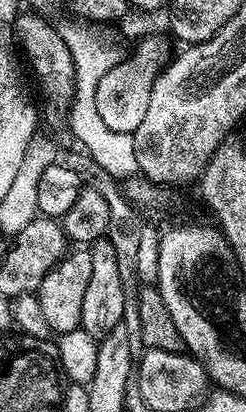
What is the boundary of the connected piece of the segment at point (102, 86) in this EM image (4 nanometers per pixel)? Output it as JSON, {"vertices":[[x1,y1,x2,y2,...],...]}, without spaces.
{"vertices":[[148,35,142,38,130,54,104,74,96,85,96,109,108,129,116,132,133,134,144,121,145,111,148,110,151,86,158,79,159,73,172,57,169,43,158,35]]}

